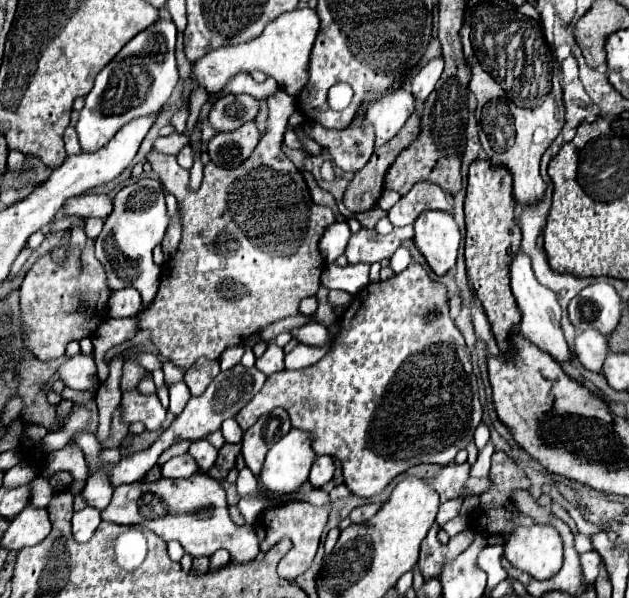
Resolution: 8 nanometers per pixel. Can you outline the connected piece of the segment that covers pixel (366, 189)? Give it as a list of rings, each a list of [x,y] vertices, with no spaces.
[[[413,113],[405,127],[393,137],[389,139],[383,147],[375,149],[373,157],[369,159],[369,163],[355,173],[353,181],[349,183],[347,191],[345,191],[345,207],[353,213],[361,213],[371,209],[377,199],[383,193],[383,177],[387,173],[387,169],[393,165],[393,161],[397,159],[397,155],[411,143],[415,141],[419,133],[419,115]]]

